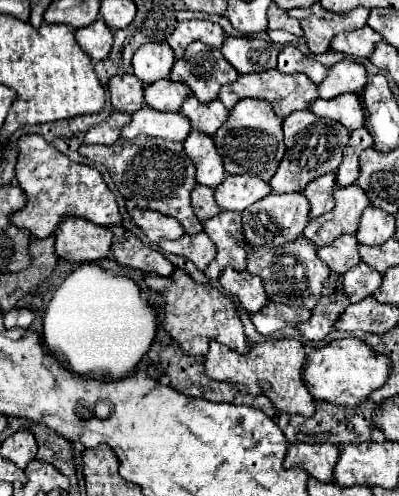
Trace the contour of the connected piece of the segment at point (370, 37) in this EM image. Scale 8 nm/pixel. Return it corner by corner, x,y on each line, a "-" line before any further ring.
363,26
355,32
341,32
333,38
331,48
343,54
349,54
353,58
369,58
377,46
377,42
381,42
381,34
377,34
375,30
371,30
369,26

